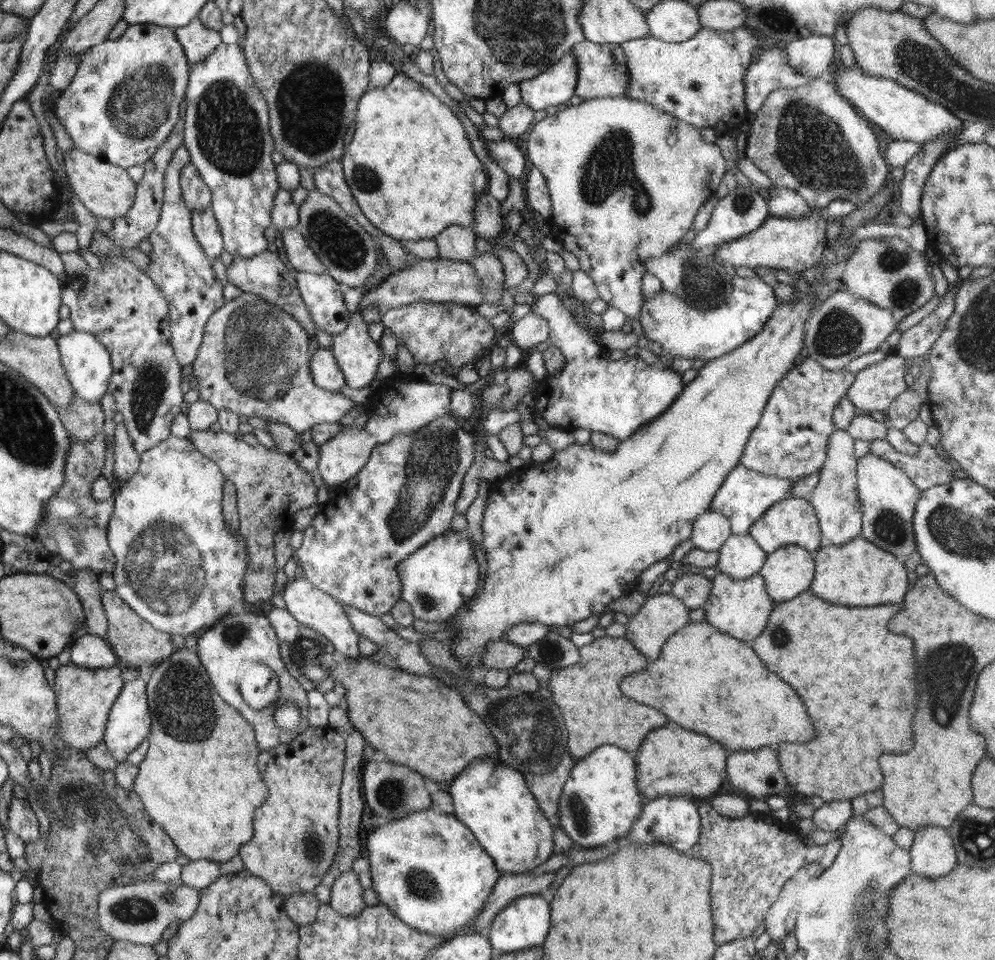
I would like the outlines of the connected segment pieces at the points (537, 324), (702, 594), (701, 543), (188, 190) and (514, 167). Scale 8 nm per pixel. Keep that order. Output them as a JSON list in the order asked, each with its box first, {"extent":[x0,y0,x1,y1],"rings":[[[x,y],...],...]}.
[{"extent":[506,312,549,354],"rings":[[[528,312],[520,321],[506,329],[511,341],[526,354],[540,342],[549,340],[548,321],[535,312]]]},{"extent":[671,573,712,609],"rings":[[[702,573],[685,574],[673,582],[671,594],[679,598],[688,608],[696,609],[708,600],[712,581]]]},{"extent":[689,509,731,552],"rings":[[[708,509],[696,517],[689,539],[696,549],[716,552],[720,550],[731,533],[728,519],[723,514]]]},{"extent":[179,163,212,213],"rings":[[[188,163],[182,168],[179,184],[183,200],[190,206],[192,213],[212,206],[211,190],[208,189],[198,169],[192,163]]]},{"extent":[487,138,528,181],"rings":[[[504,138],[497,141],[488,141],[487,150],[495,163],[510,177],[516,177],[524,181],[528,170],[525,162],[528,160],[524,153],[520,151],[515,140]]]}]

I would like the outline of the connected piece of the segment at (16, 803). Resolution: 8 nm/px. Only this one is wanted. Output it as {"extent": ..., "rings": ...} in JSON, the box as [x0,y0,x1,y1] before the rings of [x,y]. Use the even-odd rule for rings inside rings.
{"extent":[6,798,40,844],"rings":[[[13,798],[10,802],[6,830],[16,833],[26,844],[40,839],[38,818],[28,799]]]}

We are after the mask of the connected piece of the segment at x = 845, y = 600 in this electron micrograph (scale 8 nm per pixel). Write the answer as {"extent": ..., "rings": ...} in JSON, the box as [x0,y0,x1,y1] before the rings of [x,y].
{"extent":[809,536,908,607],"rings":[[[858,536],[846,544],[818,548],[813,556],[815,573],[809,590],[816,596],[848,607],[870,607],[872,604],[898,604],[908,592],[906,570],[900,561],[873,542]]]}

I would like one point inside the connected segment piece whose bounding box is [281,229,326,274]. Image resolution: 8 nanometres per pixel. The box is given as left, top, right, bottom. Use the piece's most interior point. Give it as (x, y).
(303, 259)

